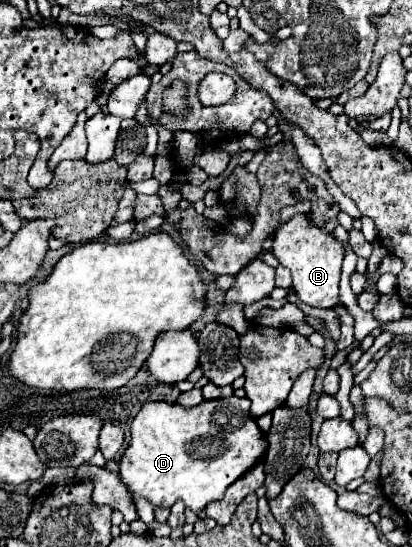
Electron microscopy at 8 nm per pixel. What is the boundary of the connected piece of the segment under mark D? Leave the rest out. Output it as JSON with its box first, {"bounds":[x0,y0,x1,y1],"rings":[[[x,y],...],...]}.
{"bounds":[119,396,267,512],"rings":[[[231,396],[231,398],[223,398],[223,400],[207,400],[207,402],[201,402],[199,406],[193,406],[193,408],[183,408],[179,404],[169,404],[169,402],[147,402],[139,414],[133,418],[131,422],[131,440],[129,440],[129,446],[127,450],[123,452],[121,460],[119,460],[119,480],[125,484],[127,492],[131,494],[133,500],[137,498],[145,498],[149,500],[153,506],[161,506],[161,508],[171,508],[177,500],[183,500],[185,506],[193,512],[199,512],[203,510],[209,502],[213,500],[221,500],[227,486],[233,484],[239,476],[243,476],[255,462],[259,462],[259,458],[263,458],[267,450],[267,440],[265,436],[261,434],[261,430],[257,428],[255,420],[249,416],[249,400],[247,398],[237,398],[237,396]]]}

